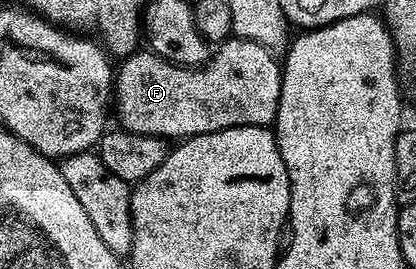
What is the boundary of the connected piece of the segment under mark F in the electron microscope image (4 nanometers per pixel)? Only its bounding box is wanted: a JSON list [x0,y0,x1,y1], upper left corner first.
[114,37,283,141]

